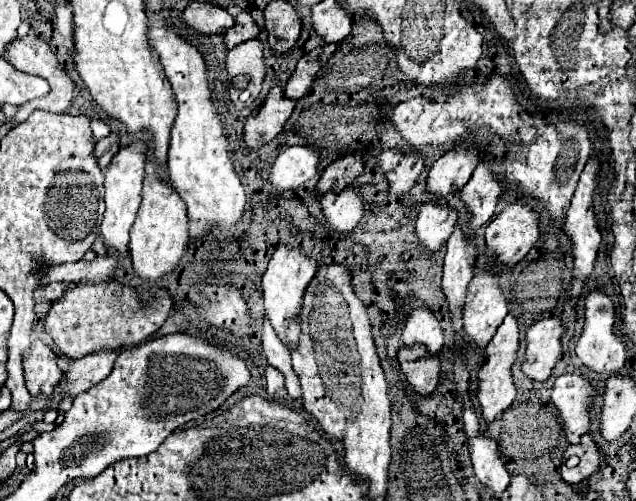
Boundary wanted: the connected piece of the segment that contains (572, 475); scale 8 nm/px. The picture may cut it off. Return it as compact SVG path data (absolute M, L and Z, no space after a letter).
M584 434L580 444L576 446L568 446L566 454L564 456L578 456L578 464L574 468L568 468L568 466L560 466L560 474L562 474L562 480L566 484L578 484L582 480L586 480L588 476L592 476L592 472L602 466L606 462L606 458L598 452L594 440Z

